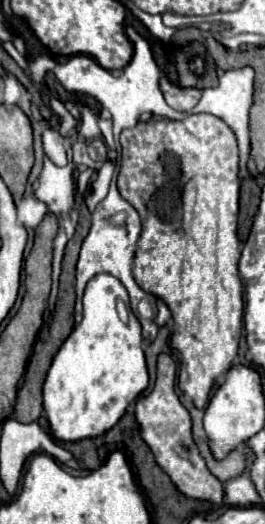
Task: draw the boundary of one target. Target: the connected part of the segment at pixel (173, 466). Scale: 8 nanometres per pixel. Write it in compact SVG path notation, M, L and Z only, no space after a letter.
M160 354L158 378L156 378L152 392L148 396L142 396L136 402L136 422L140 426L140 436L150 446L152 454L156 456L158 466L170 476L170 480L176 484L176 488L182 494L186 494L188 498L210 500L210 502L218 504L224 498L222 482L216 480L216 476L212 476L208 472L204 458L200 456L198 448L194 446L192 432L190 432L190 426L192 426L190 414L180 404L176 390L174 390L174 382L176 382L176 364L168 354Z

